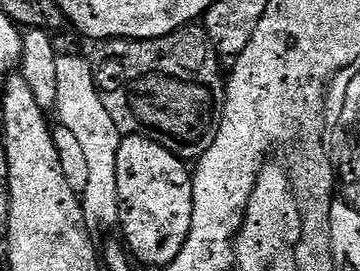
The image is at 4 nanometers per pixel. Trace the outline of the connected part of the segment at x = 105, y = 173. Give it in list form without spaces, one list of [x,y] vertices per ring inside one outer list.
[[[58,55],[57,77],[59,94],[55,115],[61,119],[58,120],[60,127],[71,130],[71,134],[75,134],[75,139],[80,143],[87,161],[87,190],[80,193],[81,209],[85,212],[85,221],[90,233],[93,234],[97,234],[100,228],[116,229],[121,218],[121,203],[119,202],[119,178],[115,170],[115,158],[119,158],[119,146],[123,134],[115,126],[115,122],[111,122],[111,114],[107,114],[107,106],[103,106],[103,98],[99,98],[99,90],[95,86],[93,77],[93,65],[86,57],[84,60],[81,56]]]

